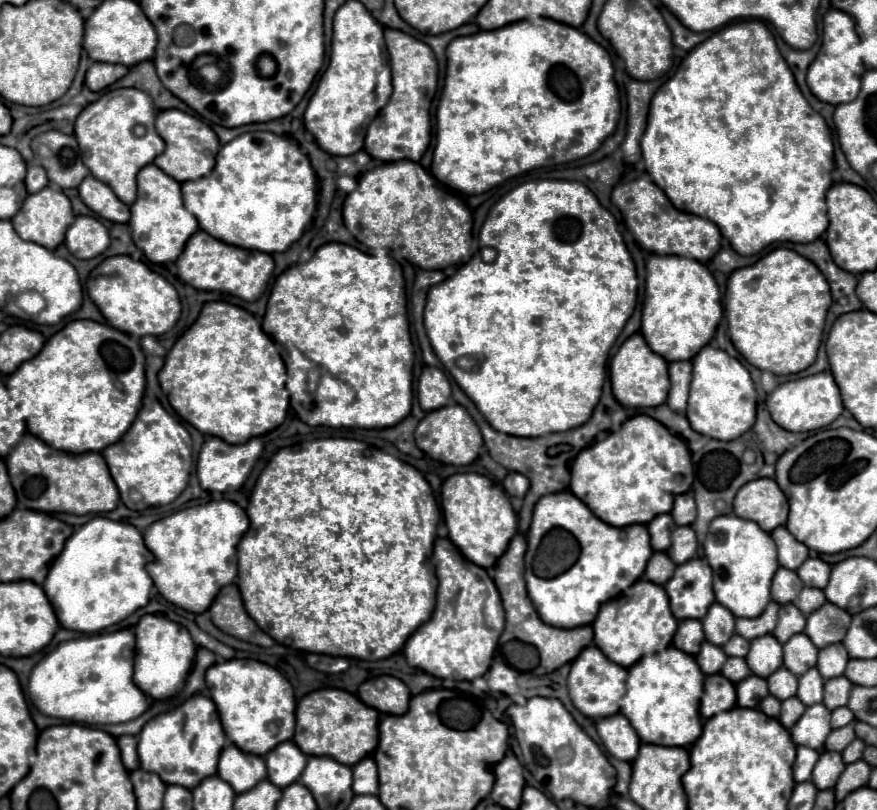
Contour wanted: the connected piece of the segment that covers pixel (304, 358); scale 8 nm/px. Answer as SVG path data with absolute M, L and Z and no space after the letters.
M340 242L320 246L308 262L294 264L276 278L262 328L278 344L286 364L288 410L292 406L304 424L380 430L396 426L410 414L414 346L410 340L404 276L400 264L386 251L375 256Z

